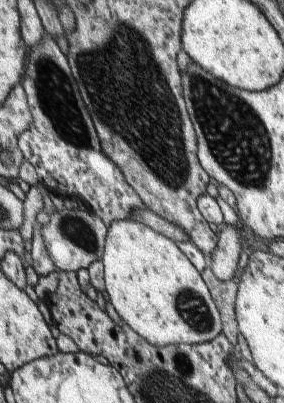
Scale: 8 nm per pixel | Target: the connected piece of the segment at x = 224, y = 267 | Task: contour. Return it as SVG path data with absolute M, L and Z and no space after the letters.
M230 224L223 226L220 243L212 257L209 258L210 271L215 277L221 280L234 277L242 253L241 237L240 225L237 227Z

